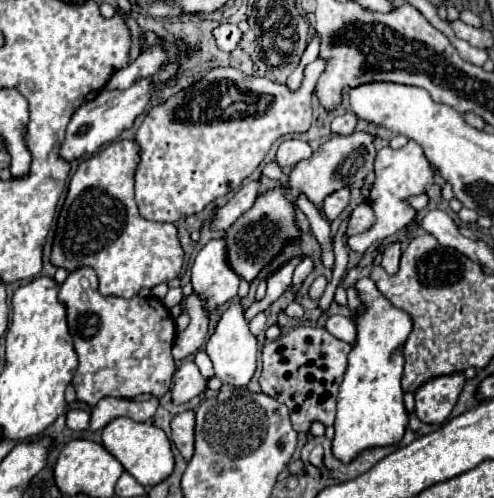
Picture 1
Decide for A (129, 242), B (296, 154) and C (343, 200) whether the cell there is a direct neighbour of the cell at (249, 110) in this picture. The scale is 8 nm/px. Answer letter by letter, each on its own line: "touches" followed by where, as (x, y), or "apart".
A: touches (134, 191)
B: touches (290, 135)
C: apart

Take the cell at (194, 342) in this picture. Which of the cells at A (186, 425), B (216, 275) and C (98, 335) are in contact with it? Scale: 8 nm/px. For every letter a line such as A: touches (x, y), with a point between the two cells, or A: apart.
A: apart
B: touches (202, 303)
C: touches (171, 348)

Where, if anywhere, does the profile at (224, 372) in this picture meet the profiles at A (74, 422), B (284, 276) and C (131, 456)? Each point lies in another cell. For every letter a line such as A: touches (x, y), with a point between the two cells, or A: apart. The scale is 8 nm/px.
A: apart
B: touches (245, 317)
C: apart

